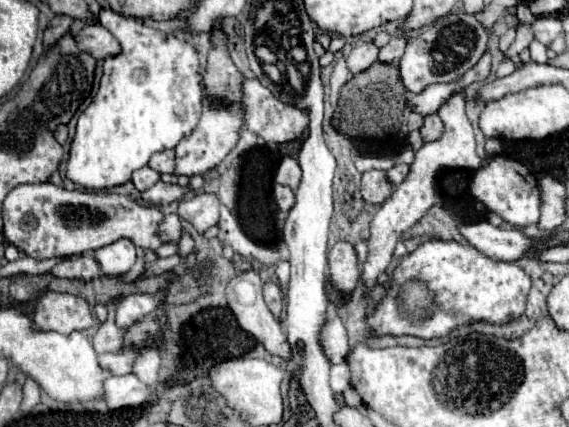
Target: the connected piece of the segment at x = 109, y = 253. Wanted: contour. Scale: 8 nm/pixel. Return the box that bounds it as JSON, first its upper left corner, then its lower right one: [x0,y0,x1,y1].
[95,239,137,277]

